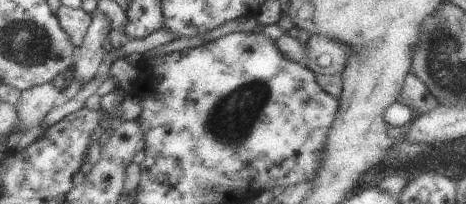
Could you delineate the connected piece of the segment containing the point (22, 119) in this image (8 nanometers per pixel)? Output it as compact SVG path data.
M45 82L29 89L22 90L18 103L17 131L28 131L42 124L44 117L54 108L55 99L62 90L53 82Z

